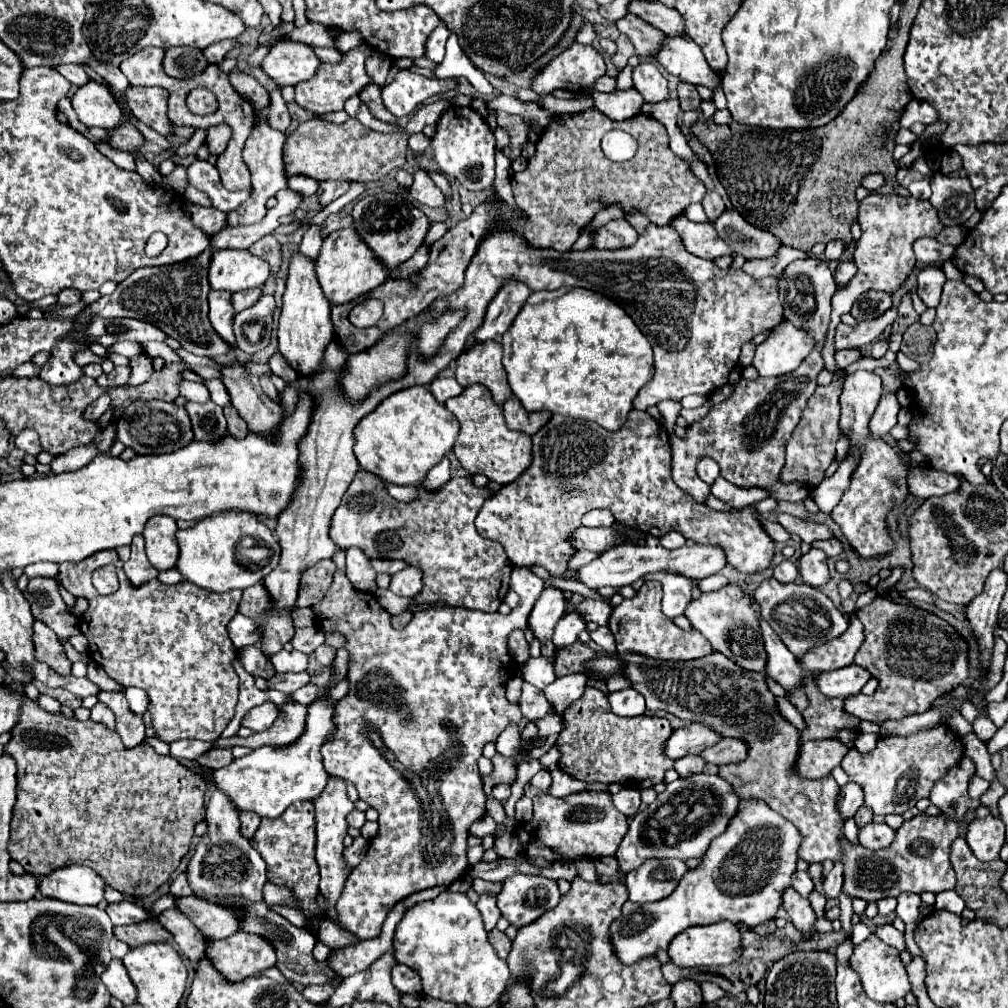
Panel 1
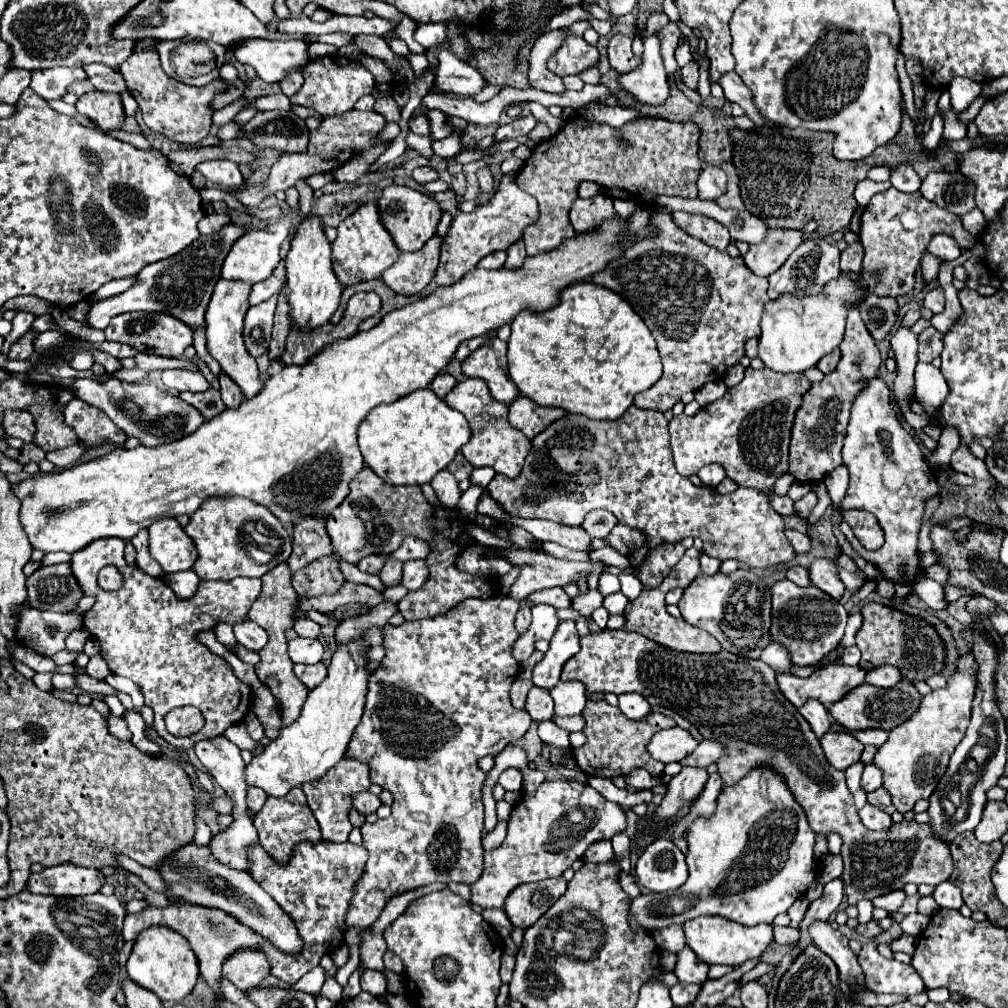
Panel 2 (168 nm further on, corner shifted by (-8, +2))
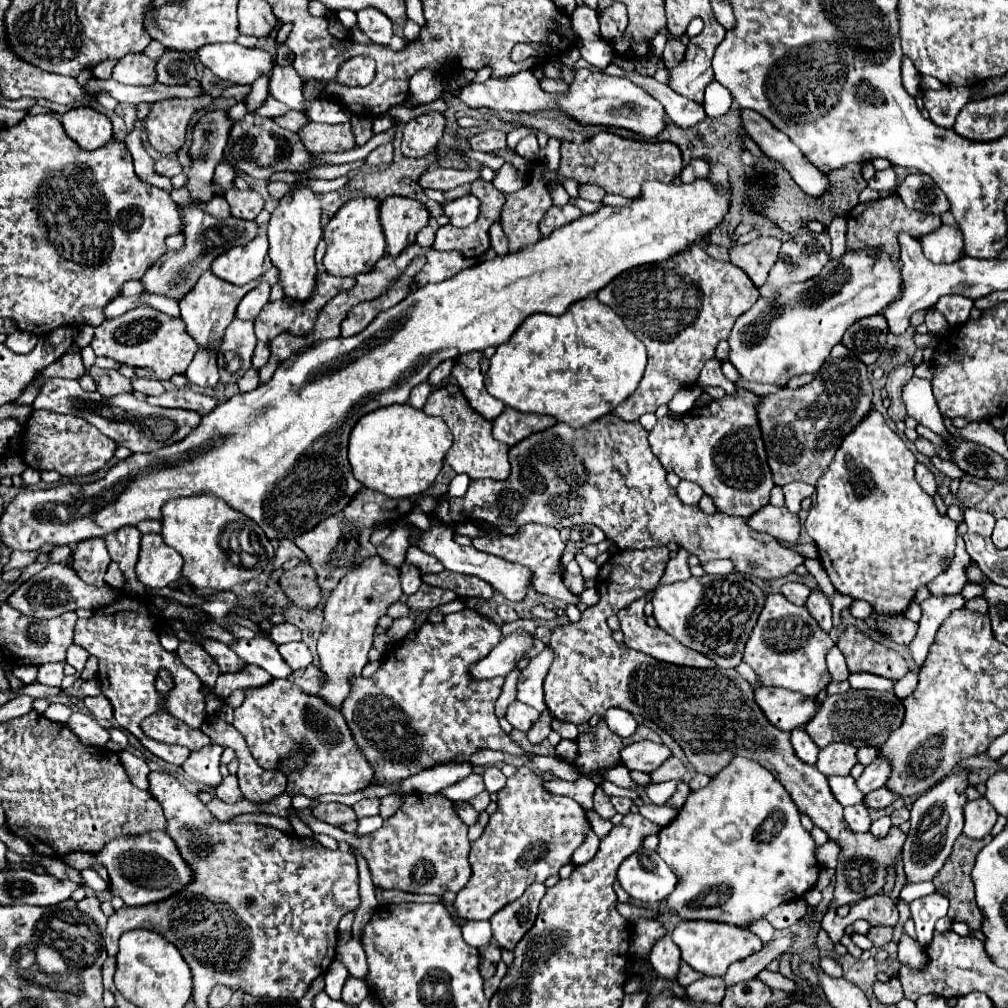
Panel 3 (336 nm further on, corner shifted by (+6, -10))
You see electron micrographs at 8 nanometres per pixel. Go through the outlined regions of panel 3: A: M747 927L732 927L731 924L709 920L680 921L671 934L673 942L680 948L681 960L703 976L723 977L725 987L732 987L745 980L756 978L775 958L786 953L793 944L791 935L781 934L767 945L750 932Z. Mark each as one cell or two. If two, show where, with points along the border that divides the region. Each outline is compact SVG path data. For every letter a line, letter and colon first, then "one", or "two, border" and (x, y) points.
A: two, border (763, 945), (745, 958), (733, 962), (727, 968), (723, 977)

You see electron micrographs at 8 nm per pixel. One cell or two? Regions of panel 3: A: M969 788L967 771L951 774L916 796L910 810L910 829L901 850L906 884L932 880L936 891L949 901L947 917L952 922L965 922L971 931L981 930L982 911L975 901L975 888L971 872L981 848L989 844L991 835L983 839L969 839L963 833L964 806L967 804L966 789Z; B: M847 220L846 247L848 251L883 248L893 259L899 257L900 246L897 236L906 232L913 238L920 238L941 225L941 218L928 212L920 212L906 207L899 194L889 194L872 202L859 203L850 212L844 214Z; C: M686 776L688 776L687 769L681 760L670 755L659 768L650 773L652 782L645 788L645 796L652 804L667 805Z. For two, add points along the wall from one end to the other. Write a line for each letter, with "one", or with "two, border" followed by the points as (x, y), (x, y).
A: two, border (962, 833), (953, 841), (950, 853), (933, 877), (933, 880)
B: one
C: two, border (680, 781), (672, 779), (651, 783)

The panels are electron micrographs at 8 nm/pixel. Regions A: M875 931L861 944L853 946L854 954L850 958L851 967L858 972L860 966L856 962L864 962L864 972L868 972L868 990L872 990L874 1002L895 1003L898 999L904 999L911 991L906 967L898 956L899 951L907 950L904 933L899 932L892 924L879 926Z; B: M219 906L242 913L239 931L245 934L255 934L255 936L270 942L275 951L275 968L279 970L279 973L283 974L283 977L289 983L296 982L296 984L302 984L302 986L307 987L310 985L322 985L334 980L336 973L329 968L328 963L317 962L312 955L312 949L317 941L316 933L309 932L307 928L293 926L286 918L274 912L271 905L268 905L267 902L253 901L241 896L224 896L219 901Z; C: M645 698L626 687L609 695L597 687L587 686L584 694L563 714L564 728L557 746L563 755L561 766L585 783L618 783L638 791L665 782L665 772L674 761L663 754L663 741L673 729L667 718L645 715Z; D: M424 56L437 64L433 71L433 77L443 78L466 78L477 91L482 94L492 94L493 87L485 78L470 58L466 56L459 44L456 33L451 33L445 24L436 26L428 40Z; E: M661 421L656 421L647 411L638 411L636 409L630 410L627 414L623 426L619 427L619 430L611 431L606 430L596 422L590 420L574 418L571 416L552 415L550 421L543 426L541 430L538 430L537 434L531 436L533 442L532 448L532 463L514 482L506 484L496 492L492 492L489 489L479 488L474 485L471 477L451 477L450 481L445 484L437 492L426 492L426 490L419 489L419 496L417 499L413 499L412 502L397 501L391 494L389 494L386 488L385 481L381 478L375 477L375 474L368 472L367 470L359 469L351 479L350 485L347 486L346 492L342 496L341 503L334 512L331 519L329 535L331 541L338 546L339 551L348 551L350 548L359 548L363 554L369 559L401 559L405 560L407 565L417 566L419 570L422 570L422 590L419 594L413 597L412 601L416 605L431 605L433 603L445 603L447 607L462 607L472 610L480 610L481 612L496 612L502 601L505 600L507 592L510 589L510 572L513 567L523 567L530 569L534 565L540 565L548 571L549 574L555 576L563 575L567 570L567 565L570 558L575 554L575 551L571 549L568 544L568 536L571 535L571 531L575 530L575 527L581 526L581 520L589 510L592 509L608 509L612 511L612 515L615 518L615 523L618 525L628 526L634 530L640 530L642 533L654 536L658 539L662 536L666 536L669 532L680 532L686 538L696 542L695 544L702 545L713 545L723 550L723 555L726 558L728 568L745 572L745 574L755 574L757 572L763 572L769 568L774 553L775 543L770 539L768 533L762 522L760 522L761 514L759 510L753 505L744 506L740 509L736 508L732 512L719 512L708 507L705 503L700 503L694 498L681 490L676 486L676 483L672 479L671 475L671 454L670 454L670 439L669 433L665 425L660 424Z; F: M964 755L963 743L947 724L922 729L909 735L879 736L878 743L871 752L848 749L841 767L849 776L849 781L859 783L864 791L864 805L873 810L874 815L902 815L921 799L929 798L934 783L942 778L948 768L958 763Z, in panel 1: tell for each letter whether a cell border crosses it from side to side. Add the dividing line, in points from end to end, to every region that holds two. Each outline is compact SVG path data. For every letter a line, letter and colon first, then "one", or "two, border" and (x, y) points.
A: two, border (875, 932), (884, 942), (899, 950)
B: one
C: two, border (607, 695), (610, 710), (617, 715), (628, 717), (644, 715)
D: two, border (451, 33), (447, 37), (444, 57), (439, 64)
E: two, border (492, 492), (481, 505), (473, 524), (481, 535), (495, 540), (502, 547), (513, 566)
F: one

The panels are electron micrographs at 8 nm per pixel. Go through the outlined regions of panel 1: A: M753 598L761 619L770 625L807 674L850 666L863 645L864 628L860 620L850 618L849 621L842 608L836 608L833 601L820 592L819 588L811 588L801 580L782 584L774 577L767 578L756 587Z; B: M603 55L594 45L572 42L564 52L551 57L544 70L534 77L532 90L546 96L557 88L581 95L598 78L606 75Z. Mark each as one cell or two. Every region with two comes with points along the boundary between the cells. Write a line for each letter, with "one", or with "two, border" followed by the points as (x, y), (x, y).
A: two, border (849, 621), (843, 633), (811, 649), (799, 660)
B: one

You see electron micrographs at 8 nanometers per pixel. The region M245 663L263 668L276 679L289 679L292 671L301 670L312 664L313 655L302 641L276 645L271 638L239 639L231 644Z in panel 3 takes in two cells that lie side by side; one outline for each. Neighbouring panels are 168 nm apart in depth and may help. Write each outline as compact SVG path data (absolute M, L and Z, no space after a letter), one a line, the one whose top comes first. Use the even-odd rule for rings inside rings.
M271 638L239 639L231 644L231 647L245 663L260 666L273 678L289 679L289 676L292 675L292 668L285 663L278 651L278 645L274 644Z
M302 641L280 644L278 645L278 651L280 651L285 663L288 663L288 667L292 668L293 671L306 668L314 662L312 653Z

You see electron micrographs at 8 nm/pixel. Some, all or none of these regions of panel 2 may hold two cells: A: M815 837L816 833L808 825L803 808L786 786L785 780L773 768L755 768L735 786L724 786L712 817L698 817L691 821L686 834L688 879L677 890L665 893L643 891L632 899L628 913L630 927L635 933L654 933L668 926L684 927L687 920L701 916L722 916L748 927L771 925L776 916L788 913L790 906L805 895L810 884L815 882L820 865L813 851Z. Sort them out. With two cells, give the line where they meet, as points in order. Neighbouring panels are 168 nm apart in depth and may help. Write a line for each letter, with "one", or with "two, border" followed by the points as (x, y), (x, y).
A: one

